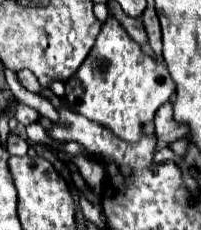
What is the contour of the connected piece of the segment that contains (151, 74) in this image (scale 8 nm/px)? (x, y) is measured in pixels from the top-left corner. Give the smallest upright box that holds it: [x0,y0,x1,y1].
[66,17,174,143]

